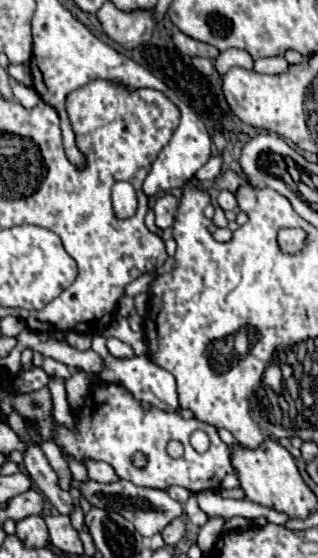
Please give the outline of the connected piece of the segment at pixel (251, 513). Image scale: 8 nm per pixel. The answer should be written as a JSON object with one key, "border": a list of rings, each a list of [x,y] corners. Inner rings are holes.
{"border":[[[202,490],[202,492],[196,492],[196,496],[198,496],[200,508],[208,514],[208,518],[230,520],[234,516],[244,516],[244,518],[256,520],[256,518],[264,516],[272,524],[284,524],[288,520],[288,516],[282,512],[264,508],[264,506],[254,504],[250,500],[226,500],[214,490]]]}

